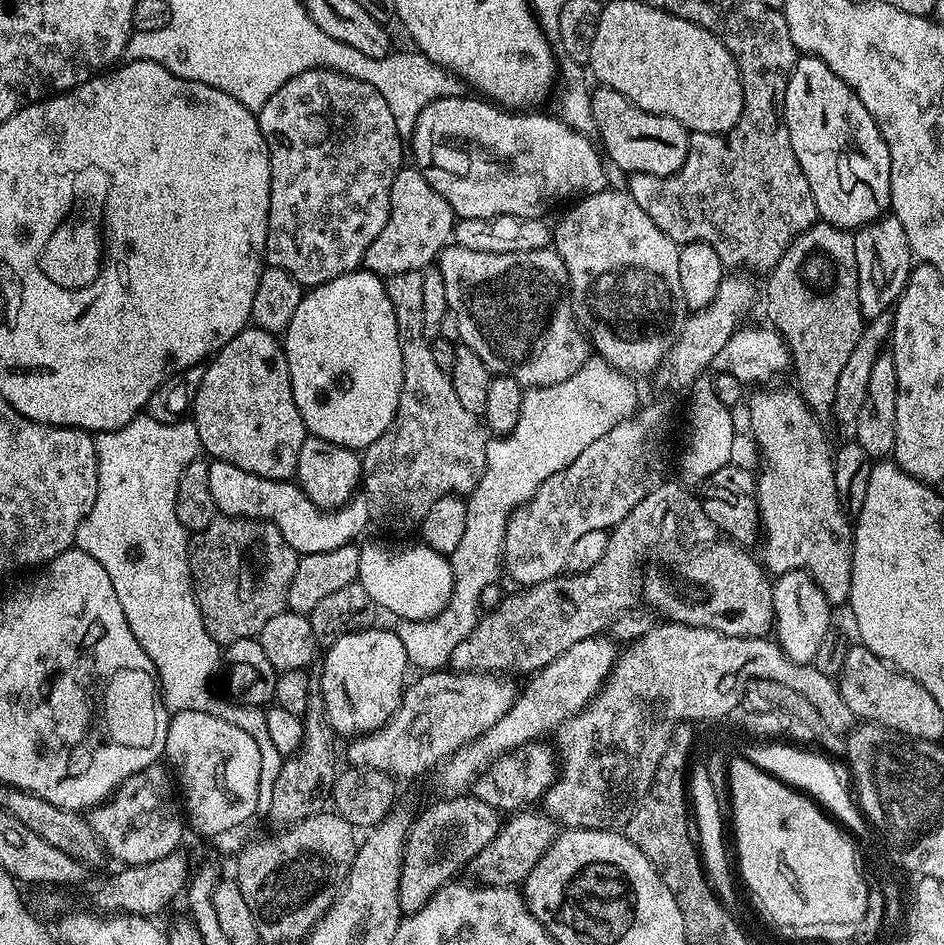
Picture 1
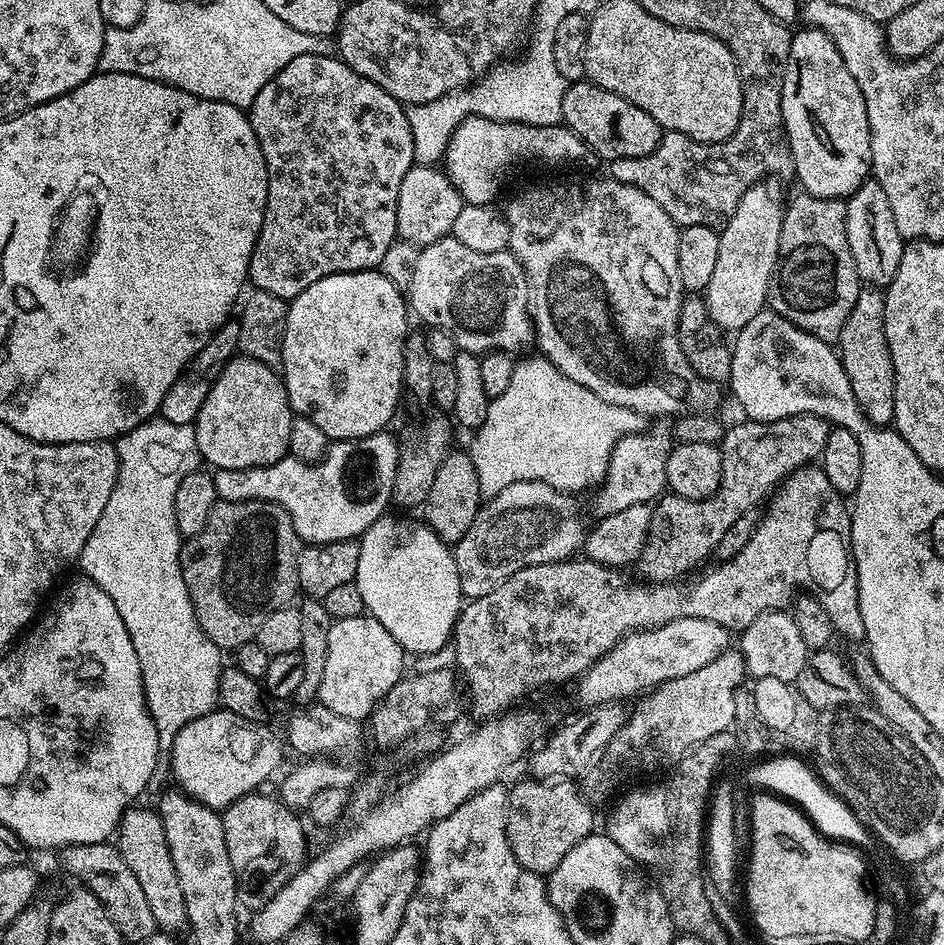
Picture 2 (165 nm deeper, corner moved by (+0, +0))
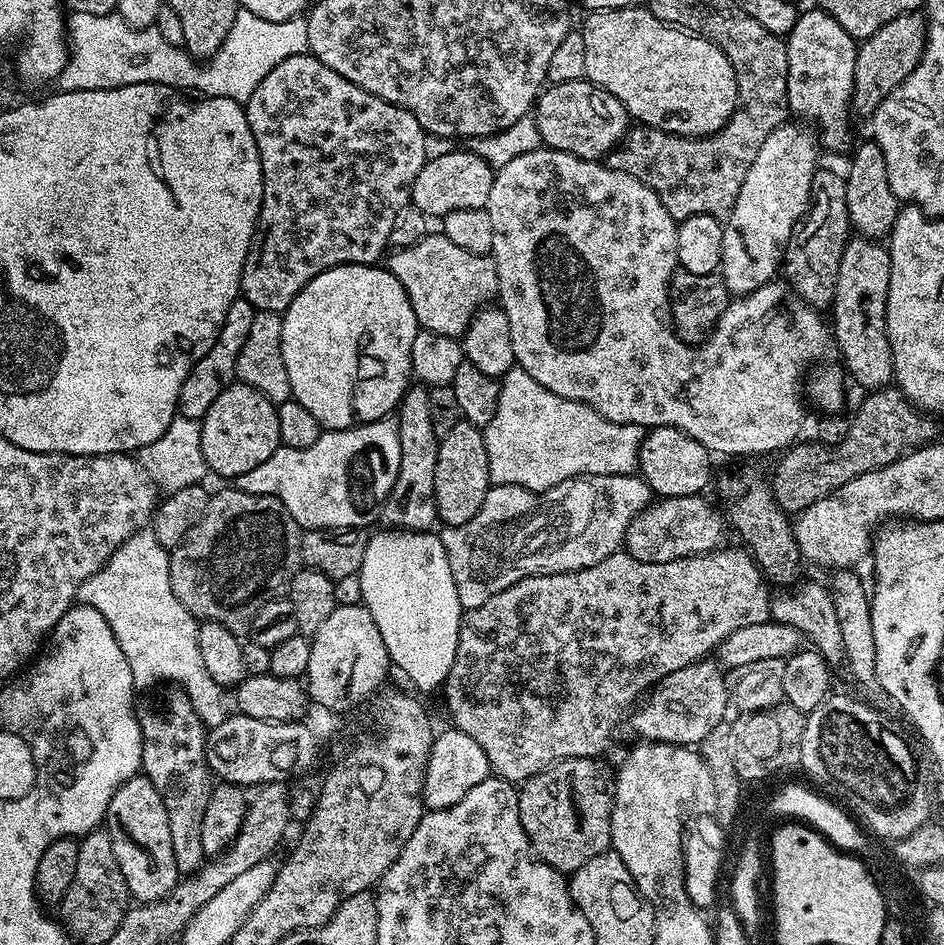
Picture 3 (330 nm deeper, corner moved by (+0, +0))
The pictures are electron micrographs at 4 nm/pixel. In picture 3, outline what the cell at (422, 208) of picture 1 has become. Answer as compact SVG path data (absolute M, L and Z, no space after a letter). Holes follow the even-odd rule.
M453 150L433 160L427 159L412 183L411 207L422 210L429 218L443 218L454 210L487 208L493 175L492 165L471 150Z

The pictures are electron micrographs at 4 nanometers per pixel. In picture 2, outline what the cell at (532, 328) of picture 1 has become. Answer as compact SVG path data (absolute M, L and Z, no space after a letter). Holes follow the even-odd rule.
M451 234L433 244L423 245L414 266L414 278L406 289L406 300L415 319L417 316L429 329L437 328L452 335L458 348L465 352L524 354L533 347L534 329L530 315L528 275L510 250L478 254L478 250L462 246L462 242L458 242Z

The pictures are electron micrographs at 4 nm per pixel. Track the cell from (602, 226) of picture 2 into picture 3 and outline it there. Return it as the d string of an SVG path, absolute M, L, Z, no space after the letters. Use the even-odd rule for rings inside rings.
M541 146L530 154L518 154L518 158L513 158L510 162L506 162L506 166L495 169L492 177L492 185L490 186L490 198L488 199L487 210L490 214L490 222L494 226L494 246L490 255L498 270L498 304L499 307L504 309L506 318L510 322L510 342L514 342L514 358L517 365L522 370L526 370L526 374L530 374L530 378L534 378L534 382L539 382L541 386L546 386L546 390L554 390L554 394L562 394L562 398L570 398L574 402L582 402L586 406L590 406L610 422L636 424L639 428L645 430L653 428L677 428L678 430L682 430L686 434L690 434L690 438L697 440L703 448L707 448L709 453L712 454L721 452L724 456L760 456L763 452L777 451L776 453L779 453L781 450L787 449L789 446L797 443L799 436L796 435L799 434L800 427L804 424L805 401L802 399L802 374L807 373L817 362L823 361L827 357L824 355L828 351L833 351L834 337L831 327L826 323L825 317L823 320L820 317L823 315L817 309L811 308L805 300L800 299L783 279L773 278L769 284L763 284L762 287L754 290L750 295L735 297L730 304L730 320L732 316L732 324L725 323L723 326L716 327L712 335L702 344L684 344L678 339L676 331L672 328L672 311L668 309L668 284L672 280L672 273L677 271L678 268L676 262L676 226L678 222L668 213L666 206L662 206L658 194L654 194L654 190L650 186L638 182L638 178L634 178L630 174L619 172L618 170L610 170L607 163L583 160L569 152L559 152L553 148Z

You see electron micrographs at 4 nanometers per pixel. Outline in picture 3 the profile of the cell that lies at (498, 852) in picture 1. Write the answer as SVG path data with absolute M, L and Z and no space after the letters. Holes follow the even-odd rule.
M594 756L559 760L519 785L518 810L533 853L554 870L574 873L590 858L609 851L614 772L604 762Z

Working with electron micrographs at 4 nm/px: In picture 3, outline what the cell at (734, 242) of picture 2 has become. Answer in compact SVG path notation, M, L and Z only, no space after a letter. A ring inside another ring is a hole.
M785 122L781 128L774 130L774 134L770 134L770 138L766 138L766 142L762 142L762 150L758 150L754 162L750 162L750 170L746 170L746 182L742 182L742 190L738 190L738 202L734 202L734 210L723 221L722 258L718 272L733 297L750 295L763 284L769 284L781 271L788 240L797 223L804 219L804 211L811 201L812 175L818 167L818 140L807 127L792 123L796 122Z

